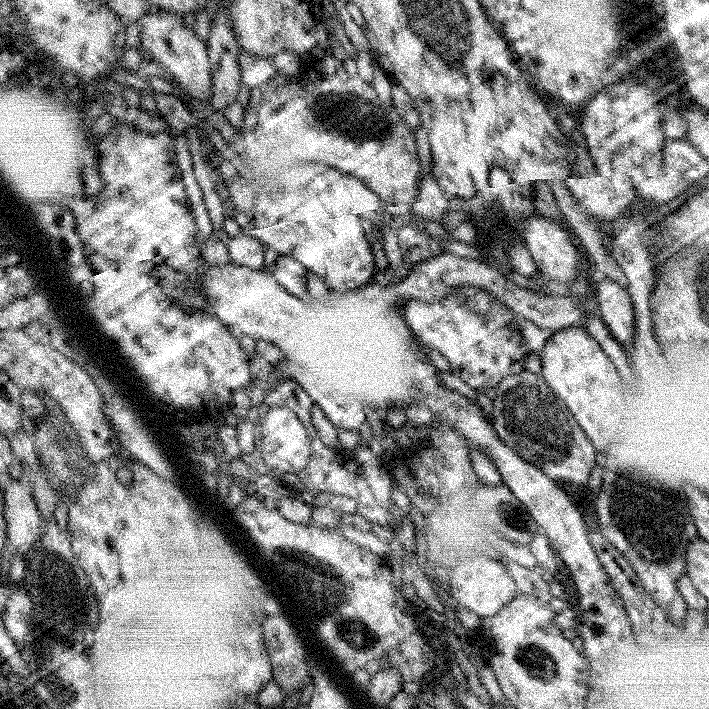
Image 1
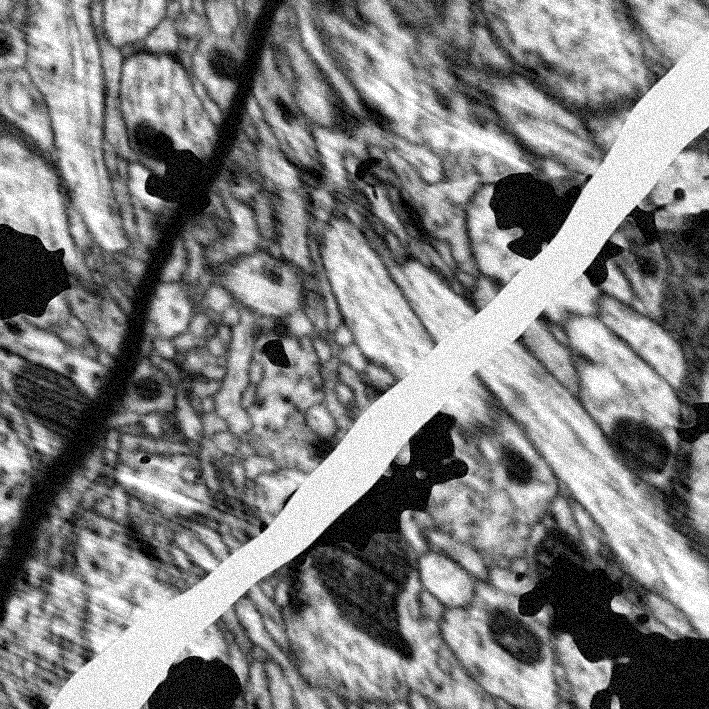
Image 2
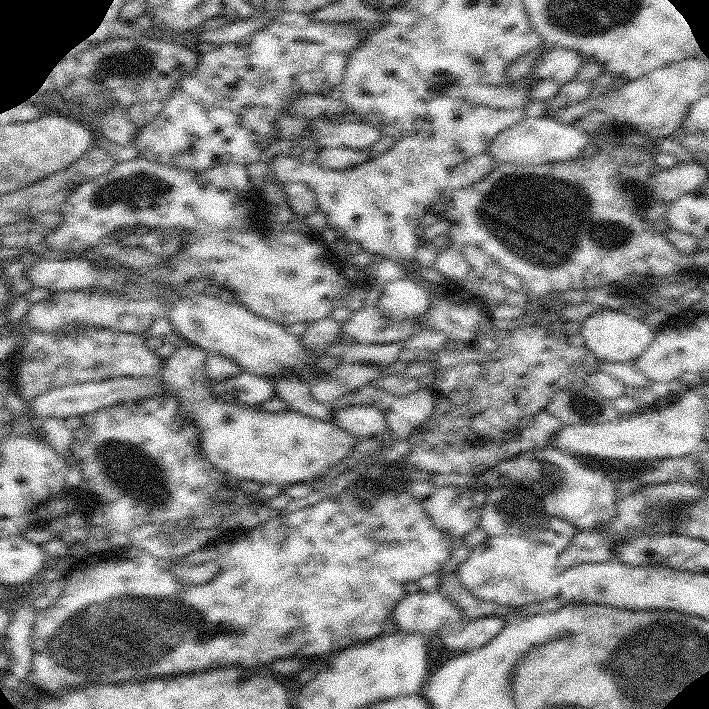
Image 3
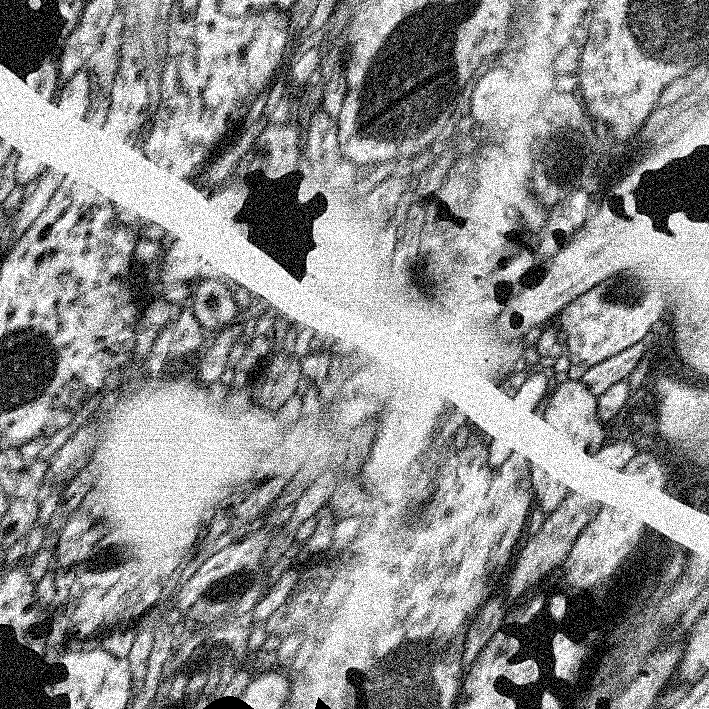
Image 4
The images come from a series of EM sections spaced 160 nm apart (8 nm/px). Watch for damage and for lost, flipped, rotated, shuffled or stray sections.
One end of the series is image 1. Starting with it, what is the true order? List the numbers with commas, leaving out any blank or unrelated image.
1, 3, 4, 2

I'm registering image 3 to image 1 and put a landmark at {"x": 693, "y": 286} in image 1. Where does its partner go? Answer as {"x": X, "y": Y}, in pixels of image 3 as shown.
{"x": 512, "y": 705}

